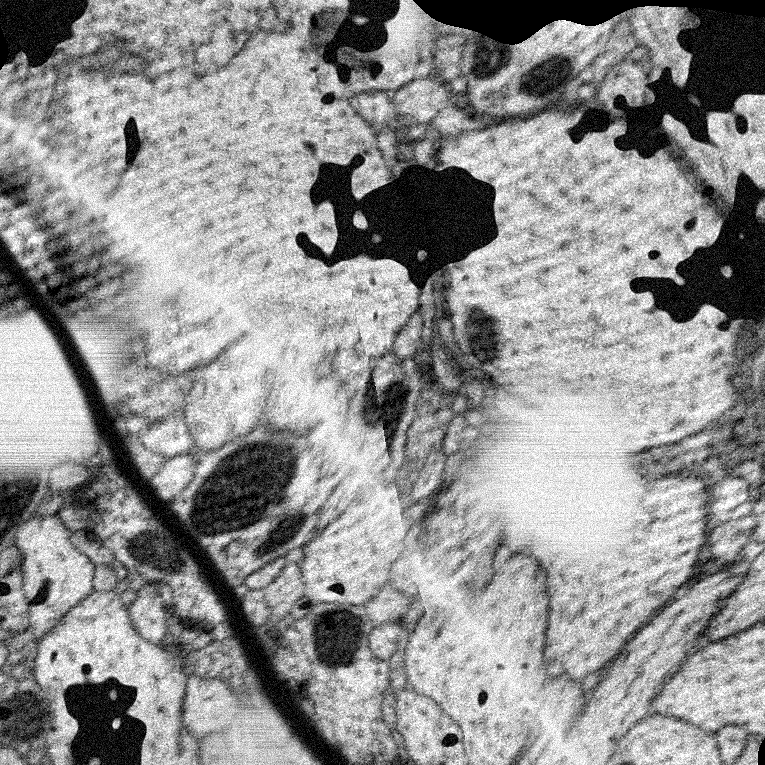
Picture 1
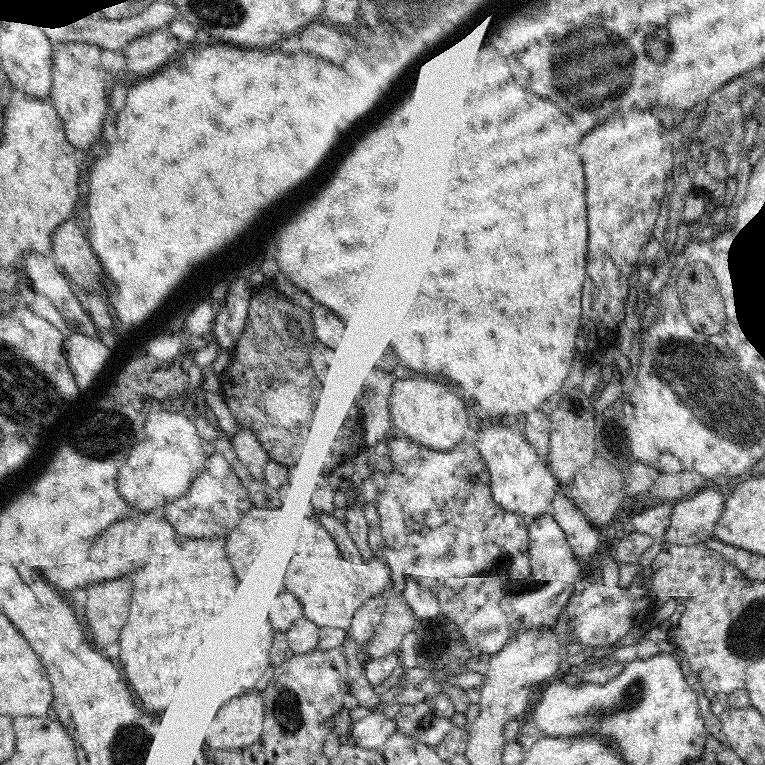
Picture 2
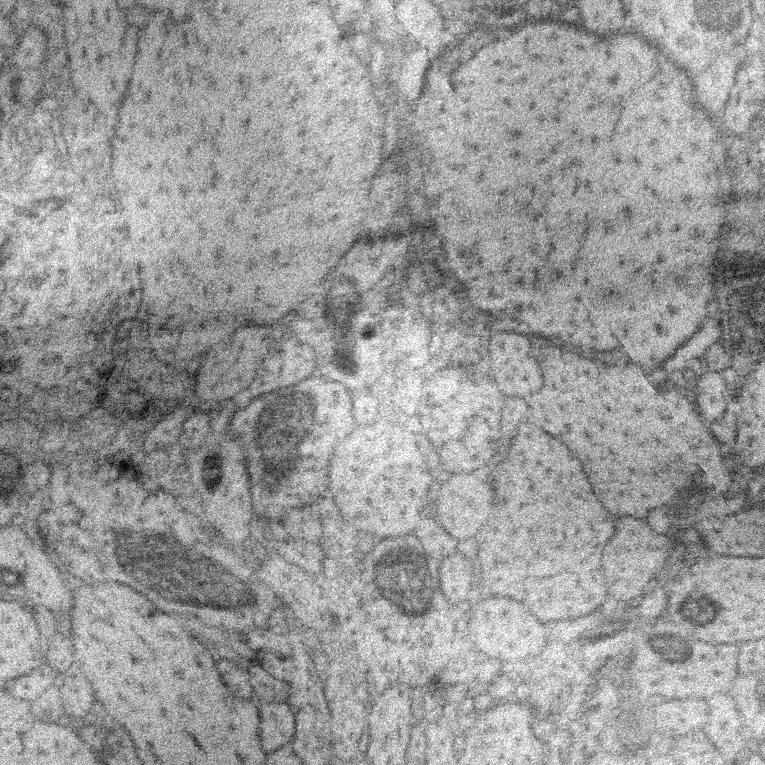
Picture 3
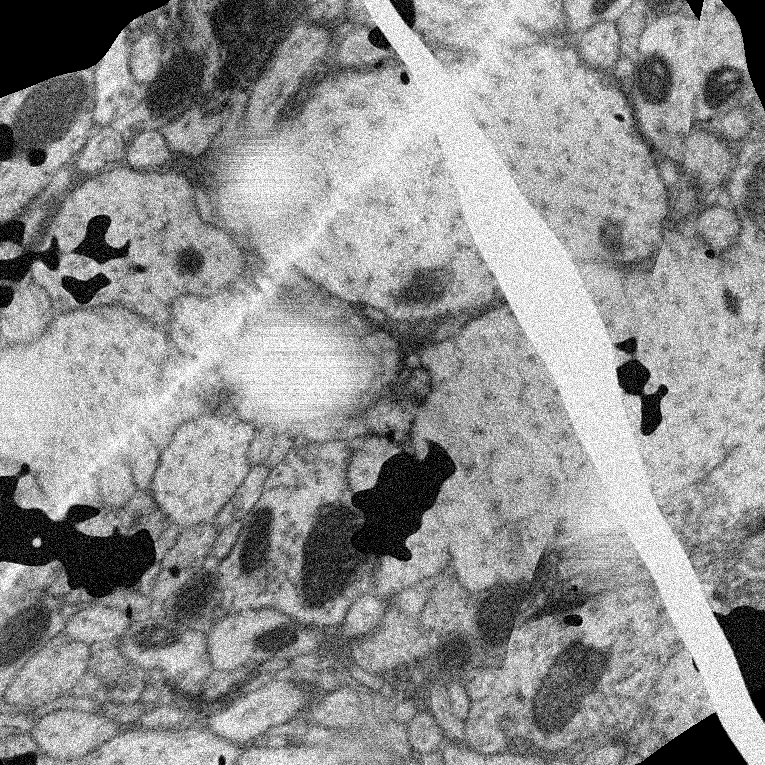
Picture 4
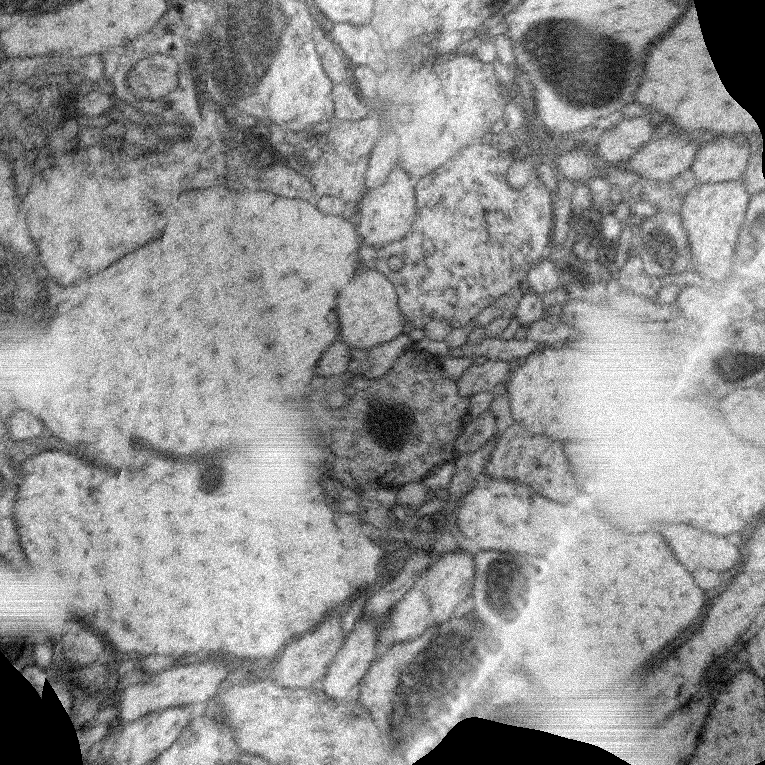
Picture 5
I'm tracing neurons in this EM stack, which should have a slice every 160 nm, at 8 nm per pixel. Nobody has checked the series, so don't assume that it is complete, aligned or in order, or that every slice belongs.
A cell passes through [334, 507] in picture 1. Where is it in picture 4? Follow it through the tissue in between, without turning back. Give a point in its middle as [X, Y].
[244, 499]

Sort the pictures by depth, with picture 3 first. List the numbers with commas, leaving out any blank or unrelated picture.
3, 1, 4, 2, 5

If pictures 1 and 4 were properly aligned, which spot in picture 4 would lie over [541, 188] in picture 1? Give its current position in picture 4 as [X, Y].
[573, 147]

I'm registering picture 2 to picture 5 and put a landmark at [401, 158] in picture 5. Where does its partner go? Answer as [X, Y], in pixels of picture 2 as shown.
[548, 528]

